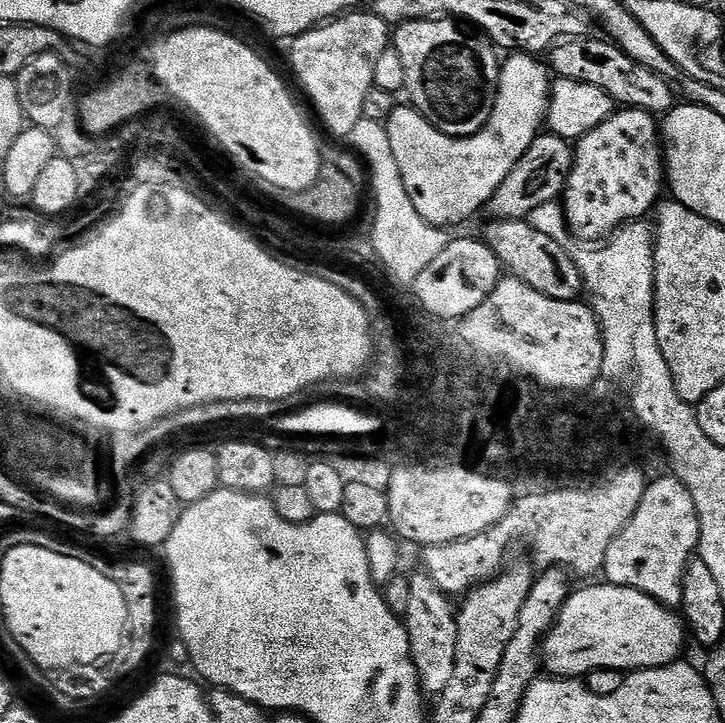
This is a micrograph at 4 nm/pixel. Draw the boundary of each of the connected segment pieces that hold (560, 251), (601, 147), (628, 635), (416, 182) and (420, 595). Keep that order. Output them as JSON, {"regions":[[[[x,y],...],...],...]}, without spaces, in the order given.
{"regions":[[[[492,220],[489,228],[482,233],[484,243],[494,250],[501,265],[511,275],[517,276],[526,286],[534,286],[538,294],[546,294],[546,298],[574,300],[585,291],[584,279],[580,273],[581,265],[575,255],[564,249],[559,240],[550,238],[550,234],[542,234],[542,230],[534,230],[528,220]]],[[[621,107],[613,111],[612,117],[602,126],[594,126],[590,134],[575,141],[570,178],[564,187],[562,207],[568,219],[568,230],[580,240],[600,240],[611,237],[613,233],[634,220],[643,220],[657,207],[656,199],[666,188],[666,165],[662,128],[657,117],[641,108]]],[[[607,582],[599,583],[592,584],[589,588],[576,588],[568,597],[565,604],[561,606],[560,615],[543,639],[542,668],[545,673],[551,674],[556,678],[587,678],[594,670],[610,670],[613,668],[627,674],[629,672],[637,672],[639,668],[665,668],[666,665],[677,663],[681,659],[680,651],[684,648],[684,636],[686,640],[686,625],[673,609],[667,608],[665,604],[659,604],[650,594],[642,594],[642,590],[634,590],[633,588],[609,584]]],[[[512,54],[500,65],[500,92],[496,95],[494,110],[486,122],[486,126],[473,136],[448,136],[440,132],[428,119],[411,106],[397,106],[394,114],[386,121],[390,150],[394,154],[394,162],[398,166],[398,174],[402,178],[402,186],[406,186],[406,194],[410,202],[414,202],[414,210],[422,214],[427,224],[441,230],[448,230],[451,224],[460,224],[468,220],[476,211],[483,209],[488,199],[506,182],[506,174],[514,170],[518,158],[526,154],[526,150],[537,136],[541,135],[548,115],[548,97],[552,95],[553,77],[550,68],[543,59],[532,54]]],[[[417,572],[417,576],[410,579],[410,603],[402,619],[410,638],[412,661],[420,675],[420,686],[425,693],[438,694],[446,690],[450,678],[454,678],[454,650],[458,650],[457,609],[453,601],[434,586],[427,572]]]]}

